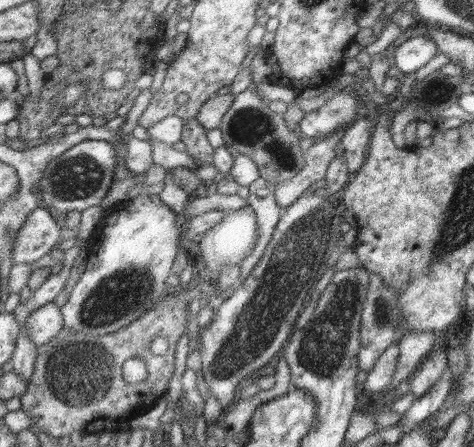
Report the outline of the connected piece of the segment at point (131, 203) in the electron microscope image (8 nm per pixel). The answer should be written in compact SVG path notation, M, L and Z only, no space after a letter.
M149 193L148 196L138 195L135 199L132 200L123 200L116 204L114 207L110 207L108 209L110 214L104 214L102 219L97 223L97 227L94 231L92 231L91 236L88 239L88 243L86 245L87 257L86 257L86 265L84 265L84 273L76 284L73 286L70 294L67 298L67 302L65 302L60 307L60 313L62 315L63 327L72 329L76 332L82 332L85 334L90 334L91 336L112 333L120 328L124 329L124 326L130 324L130 322L136 320L136 318L142 316L144 312L150 310L160 298L163 298L166 293L168 293L171 289L165 283L165 279L168 277L170 273L170 268L172 267L172 262L174 261L174 257L176 256L176 247L179 241L182 241L182 227L177 226L175 219L175 213L169 209L164 203L159 200L158 195L153 195Z

